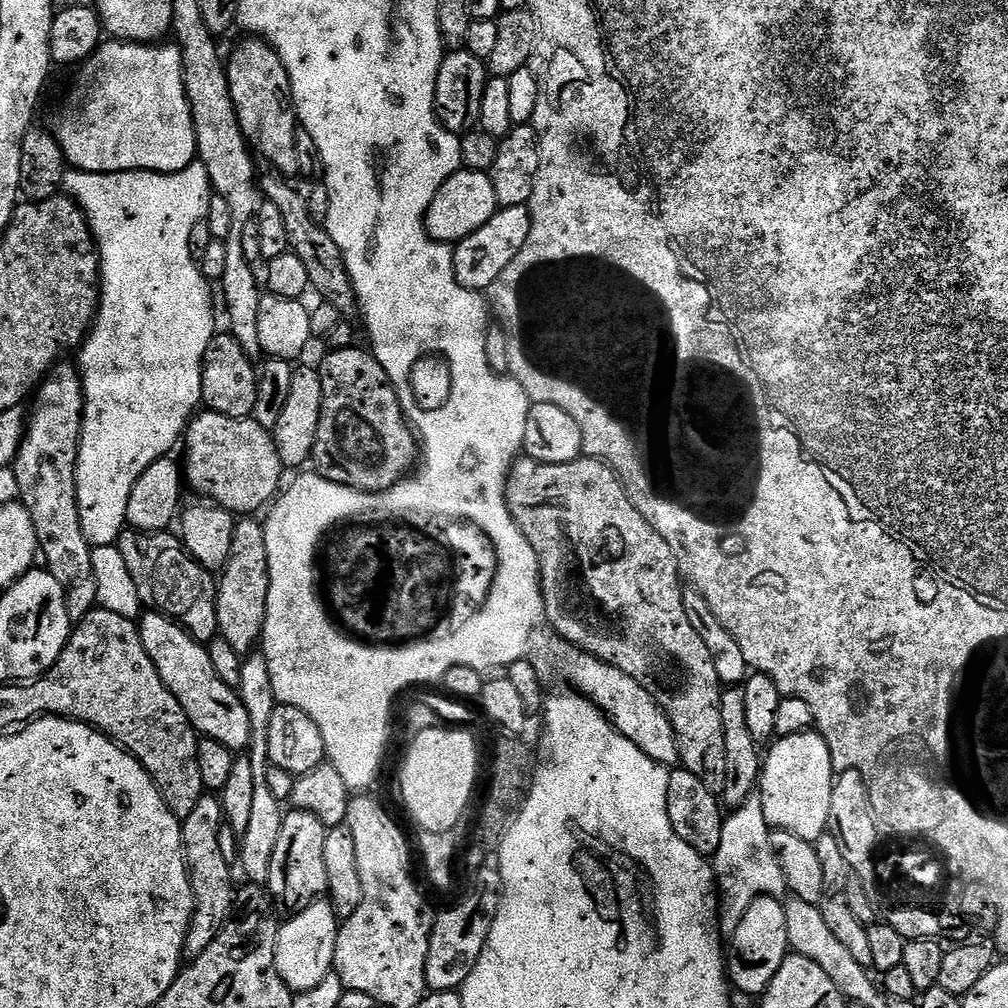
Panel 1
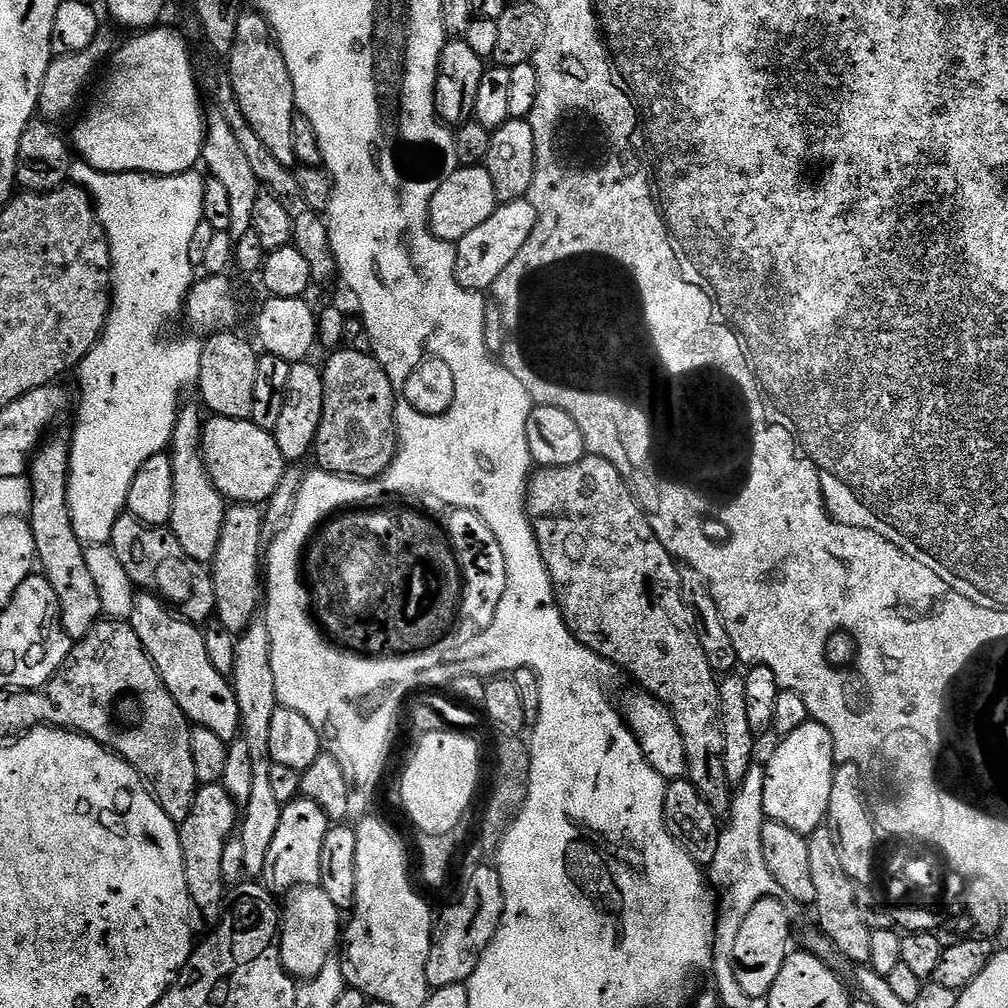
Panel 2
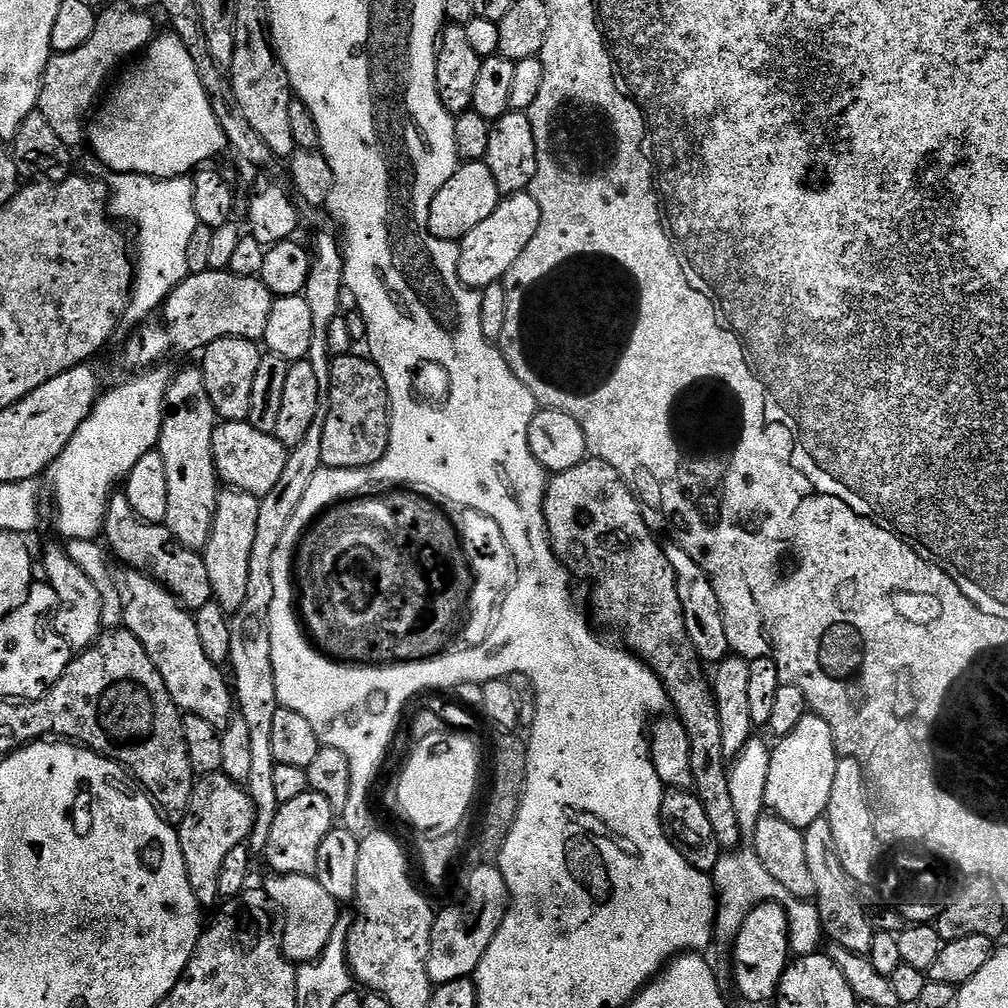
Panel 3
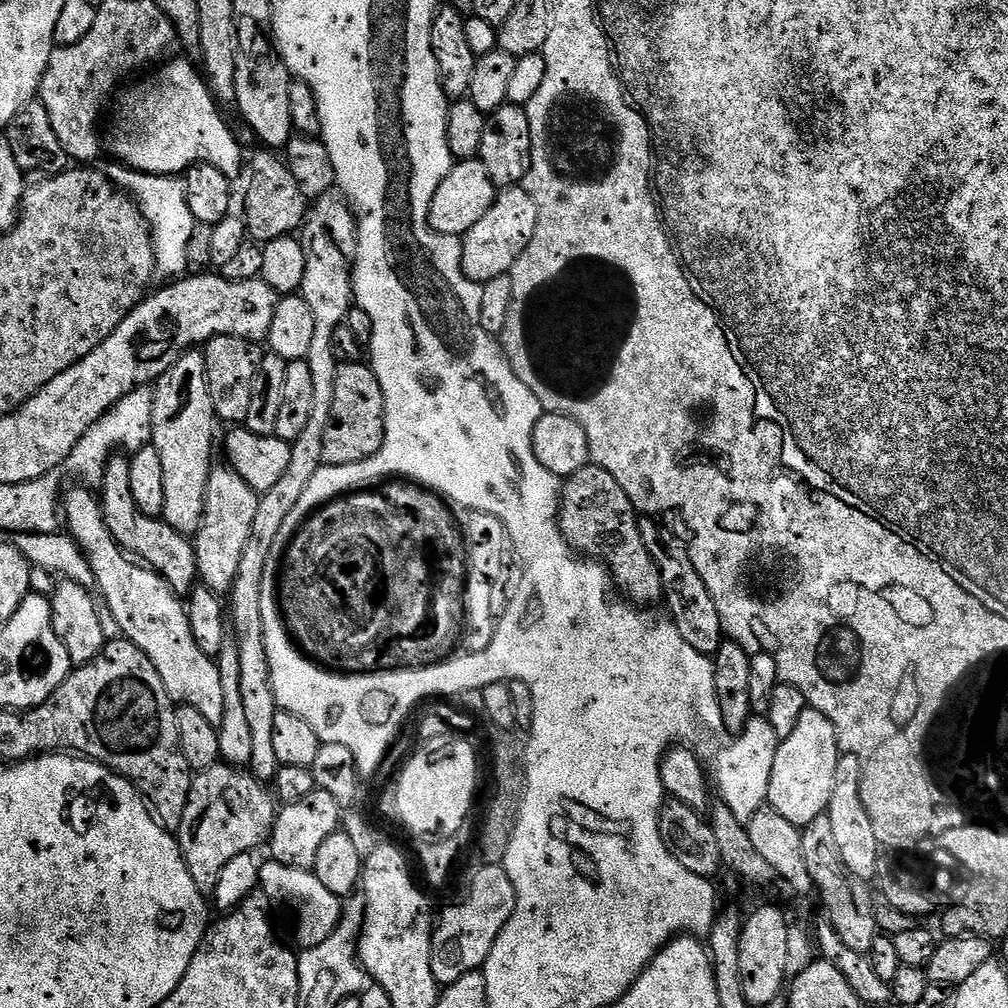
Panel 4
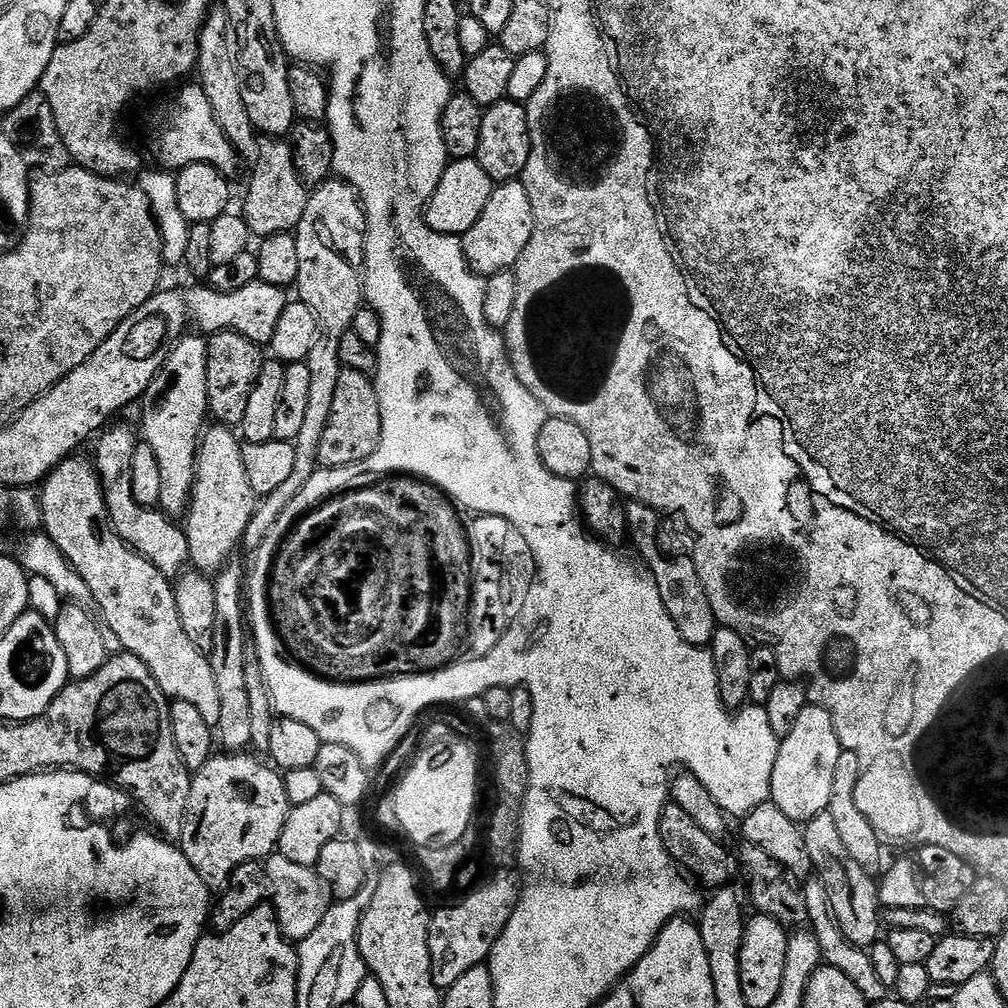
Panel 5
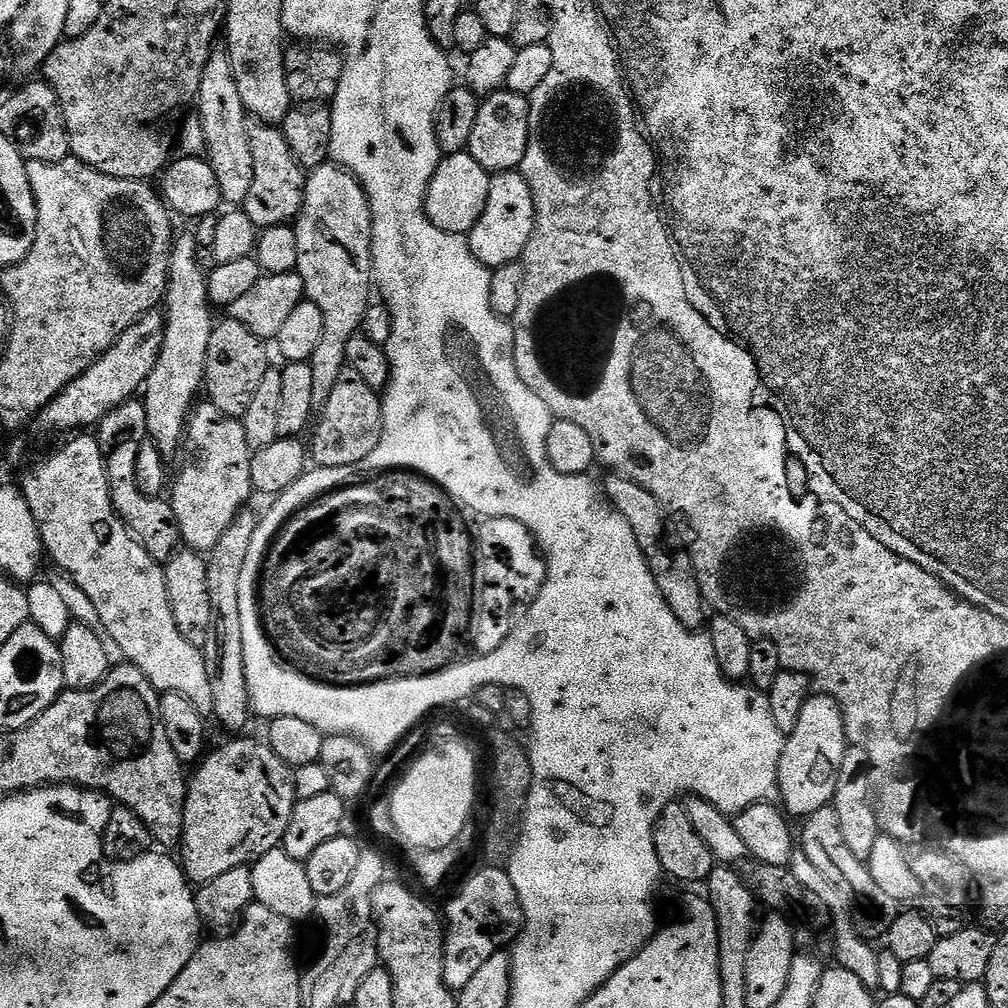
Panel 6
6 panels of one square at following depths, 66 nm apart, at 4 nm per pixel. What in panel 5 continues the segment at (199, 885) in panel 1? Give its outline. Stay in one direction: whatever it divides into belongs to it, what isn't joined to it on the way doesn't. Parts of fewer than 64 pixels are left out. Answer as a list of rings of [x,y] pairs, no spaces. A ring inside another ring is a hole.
[[[248,750],[214,754],[206,766],[193,775],[190,802],[186,802],[186,818],[182,822],[178,847],[198,878],[202,878],[209,886],[223,885],[238,866],[260,862],[273,855],[282,838],[282,826],[286,826],[290,811],[284,777],[271,763],[263,764],[259,759],[263,760]]]

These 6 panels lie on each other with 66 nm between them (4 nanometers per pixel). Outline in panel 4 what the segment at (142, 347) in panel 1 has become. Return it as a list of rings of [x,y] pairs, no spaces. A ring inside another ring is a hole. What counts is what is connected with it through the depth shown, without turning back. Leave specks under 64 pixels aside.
[[[116,166],[110,172],[113,184],[135,200],[152,227],[152,245],[156,255],[156,271],[164,278],[180,278],[188,272],[186,266],[186,246],[190,243],[190,234],[194,234],[196,219],[186,206],[186,190],[183,179],[176,176],[155,176],[149,172],[133,172],[127,166]],[[135,388],[126,394],[109,410],[74,446],[66,465],[66,472],[80,476],[79,483],[84,486],[99,485],[104,476],[104,464],[117,450],[131,454],[140,448],[149,447],[152,439],[152,394],[148,388]]]

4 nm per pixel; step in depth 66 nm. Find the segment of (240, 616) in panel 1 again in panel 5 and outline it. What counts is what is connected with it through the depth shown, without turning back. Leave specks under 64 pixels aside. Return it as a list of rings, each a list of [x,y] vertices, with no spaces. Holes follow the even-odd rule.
[[[228,426],[209,427],[200,437],[200,447],[196,450],[196,481],[192,487],[192,500],[182,520],[186,542],[190,546],[188,558],[195,571],[215,574],[228,563],[235,553],[232,551],[244,539],[250,518],[254,518],[257,499],[250,478],[246,478],[246,464],[242,462],[242,444],[237,433]]]

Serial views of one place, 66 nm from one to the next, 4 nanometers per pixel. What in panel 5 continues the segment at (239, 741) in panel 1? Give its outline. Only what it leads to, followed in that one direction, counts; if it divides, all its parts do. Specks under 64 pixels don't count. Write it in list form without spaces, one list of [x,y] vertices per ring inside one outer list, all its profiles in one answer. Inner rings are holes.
[[[80,458],[63,460],[39,489],[39,502],[43,516],[43,531],[68,559],[68,564],[90,586],[94,602],[101,612],[103,623],[118,634],[123,651],[134,654],[146,662],[154,682],[164,691],[169,701],[190,702],[202,713],[206,722],[218,722],[218,692],[214,687],[214,670],[210,670],[207,655],[190,642],[178,618],[174,602],[173,581],[150,566],[112,528],[106,502],[100,489],[95,467]]]

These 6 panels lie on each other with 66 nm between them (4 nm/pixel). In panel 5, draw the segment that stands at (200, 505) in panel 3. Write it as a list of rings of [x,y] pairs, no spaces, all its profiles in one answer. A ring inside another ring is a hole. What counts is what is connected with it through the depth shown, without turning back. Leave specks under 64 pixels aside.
[[[185,334],[176,343],[170,358],[166,358],[162,370],[158,370],[154,382],[150,382],[142,397],[142,440],[158,457],[162,477],[162,498],[158,507],[165,516],[173,518],[183,517],[192,500],[192,487],[196,481],[196,450],[200,447],[200,437],[206,431],[204,419],[207,421],[210,416],[206,390],[207,361],[207,339],[200,334]]]

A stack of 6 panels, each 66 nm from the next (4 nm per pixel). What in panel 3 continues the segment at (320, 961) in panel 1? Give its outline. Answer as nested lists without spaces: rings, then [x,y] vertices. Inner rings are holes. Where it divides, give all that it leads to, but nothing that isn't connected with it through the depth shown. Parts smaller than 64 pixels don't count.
[[[269,875],[269,880],[262,884],[282,916],[284,929],[284,956],[291,960],[293,965],[303,966],[313,963],[324,955],[324,951],[333,943],[332,931],[340,920],[341,905],[318,882],[315,875],[281,876]]]

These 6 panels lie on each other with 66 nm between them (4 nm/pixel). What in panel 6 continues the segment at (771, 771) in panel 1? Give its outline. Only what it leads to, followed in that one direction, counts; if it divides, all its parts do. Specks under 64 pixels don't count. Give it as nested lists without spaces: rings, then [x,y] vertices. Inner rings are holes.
[[[809,695],[798,717],[798,726],[794,726],[794,730],[785,739],[776,767],[778,800],[784,803],[783,811],[789,817],[807,818],[814,814],[814,810],[822,810],[831,805],[836,789],[836,775],[847,747],[848,735],[844,733],[844,719],[838,702],[829,696]]]

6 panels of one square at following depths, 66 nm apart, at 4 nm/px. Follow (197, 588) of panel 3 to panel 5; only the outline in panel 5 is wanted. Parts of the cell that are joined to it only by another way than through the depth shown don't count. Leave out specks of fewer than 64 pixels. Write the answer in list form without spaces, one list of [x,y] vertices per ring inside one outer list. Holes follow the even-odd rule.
[[[113,423],[99,433],[96,444],[96,460],[94,467],[100,479],[100,489],[106,502],[108,518],[113,530],[150,566],[154,566],[163,576],[175,578],[189,567],[190,546],[186,542],[183,527],[173,517],[165,516],[159,507],[147,508],[134,498],[134,490],[130,486],[134,450],[138,443],[138,432],[128,424]]]

